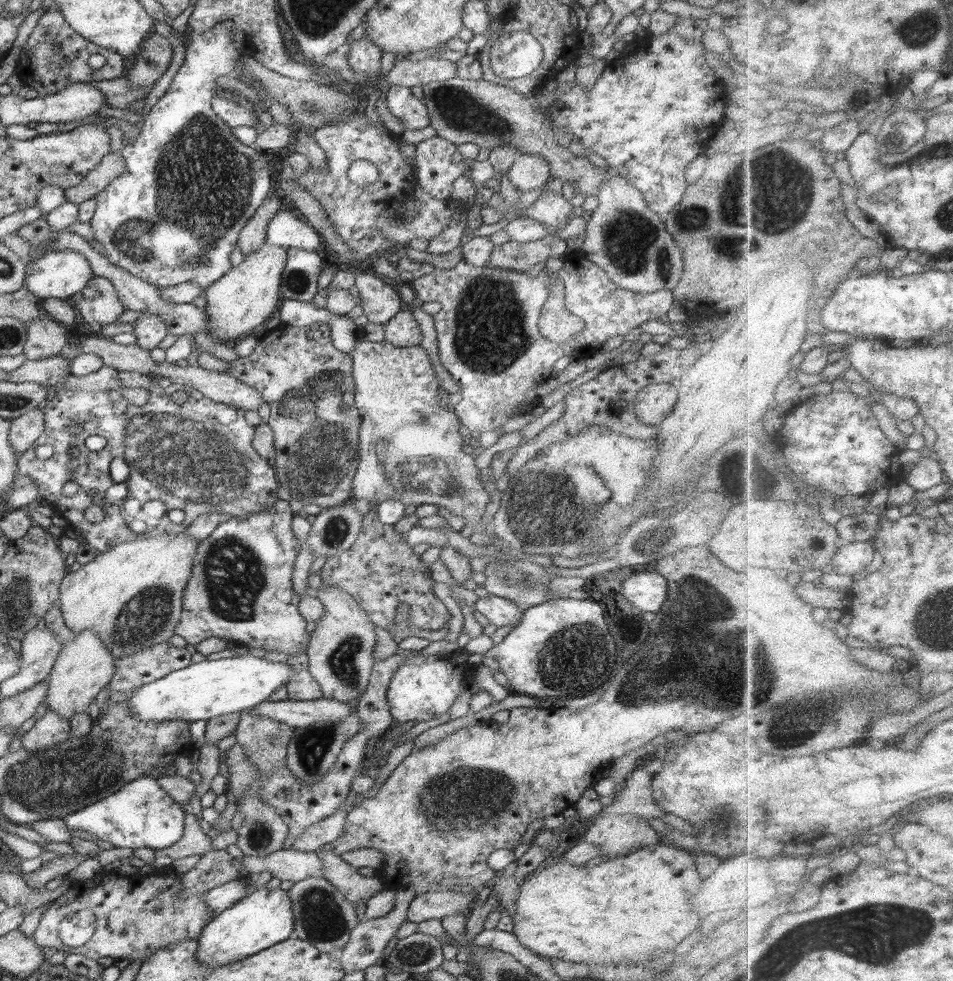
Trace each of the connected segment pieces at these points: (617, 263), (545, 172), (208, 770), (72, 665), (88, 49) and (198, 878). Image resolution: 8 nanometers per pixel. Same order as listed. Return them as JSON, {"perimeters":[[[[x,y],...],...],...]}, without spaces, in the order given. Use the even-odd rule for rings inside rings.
{"perimeters":[[[[610,167],[604,170],[607,170],[609,175],[601,182],[597,194],[598,206],[586,221],[586,235],[584,243],[581,243],[581,252],[590,262],[605,270],[608,278],[620,288],[630,290],[632,293],[672,290],[681,277],[683,254],[672,235],[666,230],[663,217],[647,205],[644,195],[630,184],[627,178],[614,172]]],[[[520,154],[520,159],[514,162],[506,175],[522,193],[548,184],[548,179],[551,178],[551,170],[548,163],[544,161],[544,157]]],[[[206,743],[199,748],[200,755],[196,764],[197,788],[195,795],[188,804],[188,808],[197,816],[202,812],[200,798],[210,792],[210,784],[219,771],[219,756],[222,754],[222,746]]],[[[92,631],[75,635],[74,640],[63,644],[48,676],[48,690],[44,700],[47,708],[57,712],[59,718],[65,720],[69,720],[73,714],[89,710],[88,706],[98,696],[98,692],[112,680],[116,670],[115,662],[116,658]]],[[[51,7],[38,20],[38,25],[24,44],[14,74],[18,75],[24,86],[32,87],[38,92],[38,97],[44,98],[74,83],[90,83],[125,77],[124,68],[124,58],[120,54],[97,46],[84,37],[80,37],[80,34],[74,33],[62,13],[56,10],[56,7]],[[56,45],[62,52],[56,52]],[[92,54],[100,54],[106,59],[106,64],[102,66],[102,69],[94,70],[88,64],[88,59]]],[[[214,849],[201,855],[201,859],[183,874],[185,896],[200,894],[211,888],[244,877],[243,870],[235,868],[233,858],[224,850]]]]}

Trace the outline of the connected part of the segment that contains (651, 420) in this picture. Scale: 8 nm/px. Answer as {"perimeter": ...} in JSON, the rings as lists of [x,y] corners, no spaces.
{"perimeter":[[[671,383],[644,386],[635,394],[635,417],[647,426],[661,423],[672,412],[678,393],[676,385]]]}

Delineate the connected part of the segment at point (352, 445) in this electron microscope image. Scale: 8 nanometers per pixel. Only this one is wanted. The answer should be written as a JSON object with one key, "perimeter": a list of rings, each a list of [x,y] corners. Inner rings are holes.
{"perimeter":[[[315,323],[314,325],[303,326],[298,328],[297,326],[290,326],[286,324],[280,324],[268,334],[266,337],[262,337],[258,340],[257,345],[249,356],[240,357],[234,361],[227,362],[230,365],[230,369],[224,373],[230,373],[230,376],[235,376],[240,382],[255,388],[262,397],[262,400],[268,402],[271,406],[271,413],[268,419],[268,424],[274,433],[274,446],[275,457],[272,464],[275,467],[275,477],[277,481],[282,485],[287,492],[287,497],[299,500],[303,505],[316,504],[322,508],[322,510],[330,509],[350,501],[352,496],[352,483],[357,471],[357,466],[361,461],[359,457],[359,415],[356,408],[355,397],[355,384],[352,372],[352,357],[345,352],[340,352],[340,347],[337,342],[332,338],[331,327],[326,323]],[[308,330],[320,330],[322,332],[322,338],[314,340],[314,338],[308,338]]]}

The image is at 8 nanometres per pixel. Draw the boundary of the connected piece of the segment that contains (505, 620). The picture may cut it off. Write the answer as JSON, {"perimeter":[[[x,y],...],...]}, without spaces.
{"perimeter":[[[489,594],[486,597],[478,597],[473,608],[488,618],[490,625],[500,628],[504,626],[518,626],[524,610],[518,607],[510,599],[505,599]]]}

